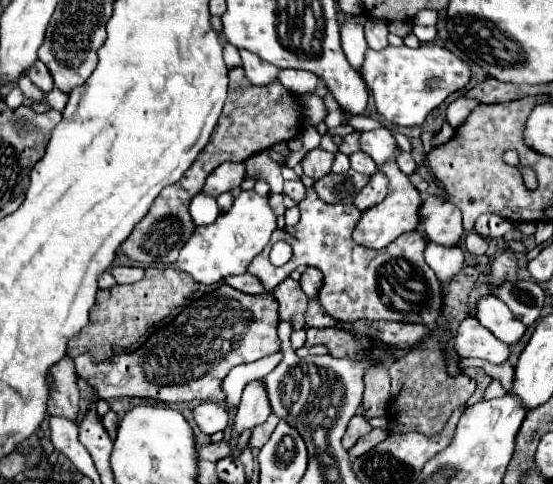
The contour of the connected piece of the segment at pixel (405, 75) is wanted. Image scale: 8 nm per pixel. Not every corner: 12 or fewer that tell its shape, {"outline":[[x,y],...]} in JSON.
{"outline":[[437,44],[365,52],[377,112],[421,126],[469,84],[467,62]]}

